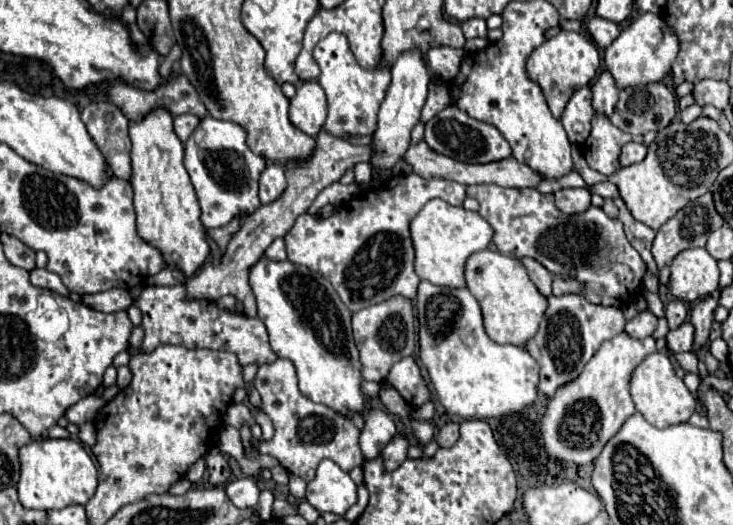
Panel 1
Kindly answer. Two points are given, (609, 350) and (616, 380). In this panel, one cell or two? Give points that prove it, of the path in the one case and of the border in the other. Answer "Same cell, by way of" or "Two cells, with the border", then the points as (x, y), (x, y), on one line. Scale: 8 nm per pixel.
Same cell, by way of (613, 368)

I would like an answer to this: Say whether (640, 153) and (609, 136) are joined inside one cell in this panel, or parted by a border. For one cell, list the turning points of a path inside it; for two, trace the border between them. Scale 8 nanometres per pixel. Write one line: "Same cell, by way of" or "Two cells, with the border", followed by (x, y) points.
Two cells, with the border (621, 168), (619, 156), (622, 147), (624, 147), (626, 143), (632, 141), (643, 143)

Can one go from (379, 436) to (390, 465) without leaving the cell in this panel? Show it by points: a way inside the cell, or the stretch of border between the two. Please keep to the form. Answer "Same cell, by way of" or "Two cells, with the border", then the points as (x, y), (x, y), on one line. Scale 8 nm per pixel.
Two cells, with the border (381, 457), (384, 447), (386, 447), (386, 445), (388, 445), (388, 443), (393, 438), (395, 438), (396, 435), (398, 435)

